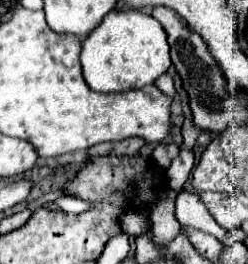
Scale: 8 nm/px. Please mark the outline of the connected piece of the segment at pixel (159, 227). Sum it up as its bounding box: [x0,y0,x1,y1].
[151,191,179,245]

